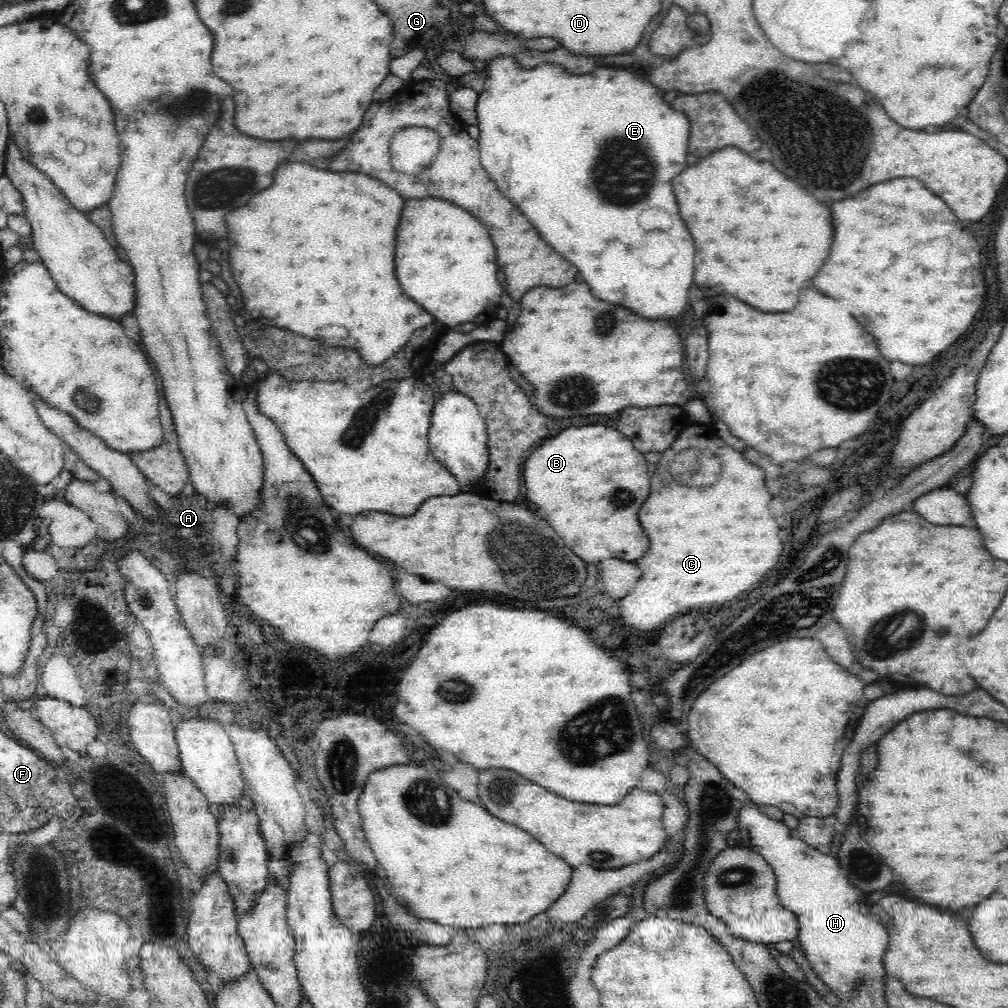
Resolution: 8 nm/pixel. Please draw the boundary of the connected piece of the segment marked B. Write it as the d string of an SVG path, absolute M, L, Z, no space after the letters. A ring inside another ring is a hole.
M582 426L566 428L546 444L542 444L524 464L524 484L526 496L540 510L544 520L552 526L558 536L584 560L600 562L606 558L618 558L634 562L648 550L648 536L638 522L638 510L650 494L650 474L644 456L634 450L632 442L608 428L608 426Z

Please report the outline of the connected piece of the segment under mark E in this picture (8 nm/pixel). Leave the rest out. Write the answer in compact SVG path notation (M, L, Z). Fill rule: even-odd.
M502 54L494 56L490 60L484 60L484 62L485 67L482 69L485 77L483 90L478 93L478 100L476 100L476 125L479 128L480 158L482 158L482 164L488 172L488 176L526 214L526 218L536 226L540 236L560 256L564 256L578 268L582 280L590 286L590 290L596 298L620 304L644 318L674 320L688 304L688 286L692 284L692 276L694 276L694 242L692 242L692 236L686 230L684 222L680 220L678 204L672 194L672 186L668 186L668 182L672 182L672 178L676 174L680 174L680 170L684 170L684 166L688 166L688 162L686 162L690 128L688 117L679 110L669 108L669 104L661 100L666 90L654 86L646 79L646 75L638 73L637 70L616 68L616 66L610 66L610 68L598 66L590 74L576 76L576 74L564 74L564 70L560 70L560 66L540 66L540 70L528 70L528 74L520 74L520 70L516 70L516 62L510 62ZM652 206L660 206L662 210L666 210L672 216L672 220L674 220L672 230L644 232L640 228L638 214Z

